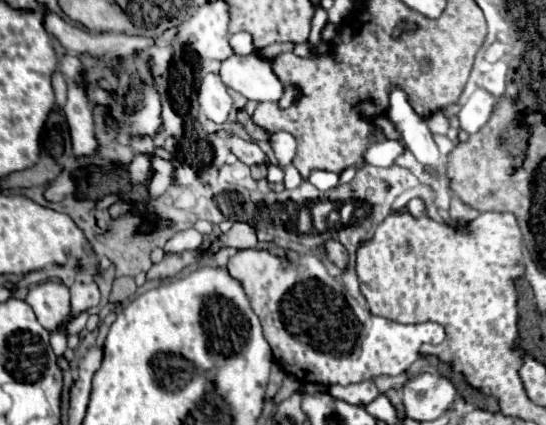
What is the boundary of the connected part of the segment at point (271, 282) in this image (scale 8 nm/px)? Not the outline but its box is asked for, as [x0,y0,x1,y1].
[227,249,445,385]

